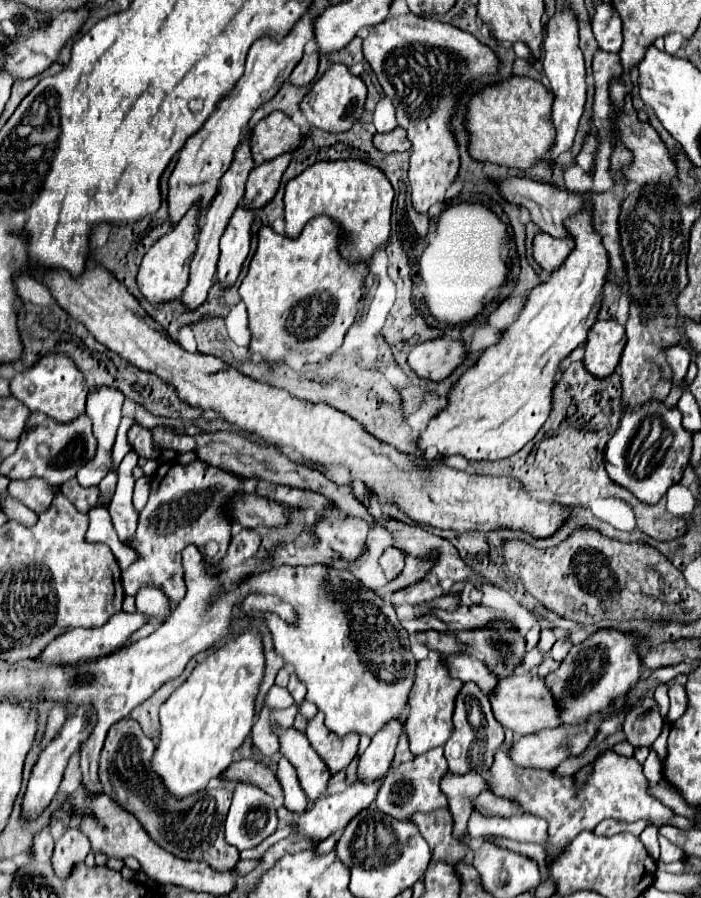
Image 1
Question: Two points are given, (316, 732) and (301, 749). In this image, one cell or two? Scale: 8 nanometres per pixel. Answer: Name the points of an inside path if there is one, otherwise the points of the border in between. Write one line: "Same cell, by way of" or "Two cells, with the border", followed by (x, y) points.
Two cells, with the border (305, 733), (313, 750), (323, 759), (332, 775)

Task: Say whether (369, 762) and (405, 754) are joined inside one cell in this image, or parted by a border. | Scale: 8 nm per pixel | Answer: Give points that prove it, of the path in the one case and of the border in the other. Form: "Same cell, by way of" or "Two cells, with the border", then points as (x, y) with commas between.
Two cells, with the border (392, 767), (395, 748), (397, 747), (399, 736), (401, 735), (401, 732), (403, 730)

